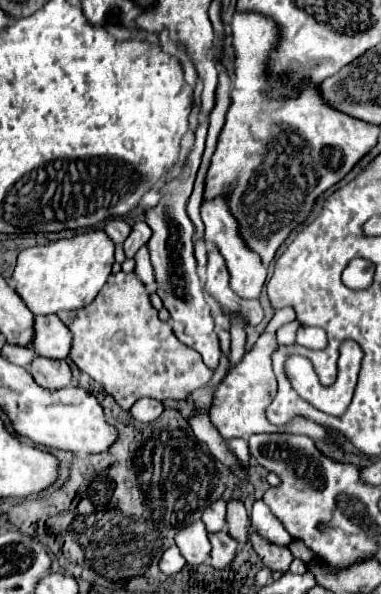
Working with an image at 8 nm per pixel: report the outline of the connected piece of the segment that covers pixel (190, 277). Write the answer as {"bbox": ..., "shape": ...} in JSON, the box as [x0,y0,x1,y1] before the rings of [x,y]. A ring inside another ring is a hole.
{"bbox":[144,123,222,369],"shape":[[[200,123],[196,127],[194,145],[192,145],[192,149],[190,149],[190,153],[184,161],[184,167],[190,169],[190,175],[188,177],[174,177],[172,179],[172,193],[164,195],[156,207],[148,207],[144,211],[144,221],[152,229],[152,237],[148,239],[146,247],[150,251],[150,261],[152,261],[152,267],[154,267],[154,275],[156,275],[156,283],[158,283],[158,295],[160,295],[164,307],[170,311],[170,319],[172,319],[172,325],[174,325],[174,335],[184,345],[196,349],[202,355],[206,367],[216,369],[218,359],[220,359],[222,353],[220,353],[218,337],[214,333],[214,319],[210,315],[210,305],[204,299],[200,277],[196,273],[194,243],[192,243],[194,225],[186,215],[186,203],[188,203],[188,197],[192,193],[196,171],[200,167],[200,157],[202,157],[202,151],[204,151],[204,141],[206,141],[206,131],[208,131],[208,123]]]}

